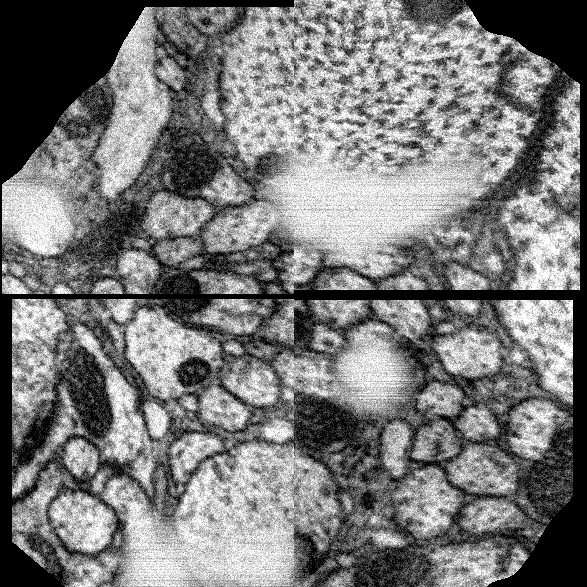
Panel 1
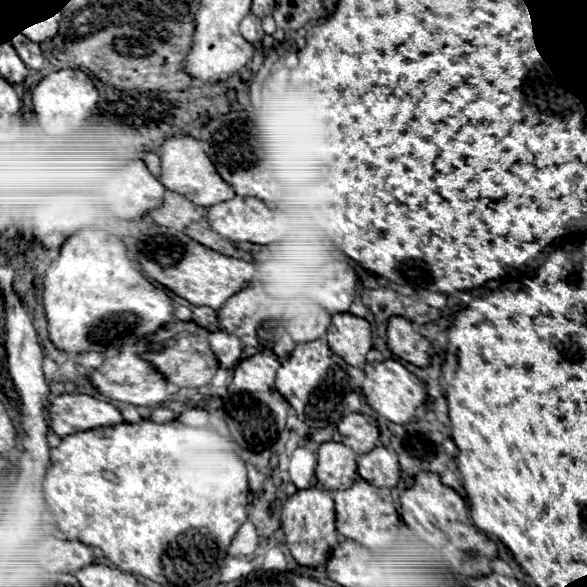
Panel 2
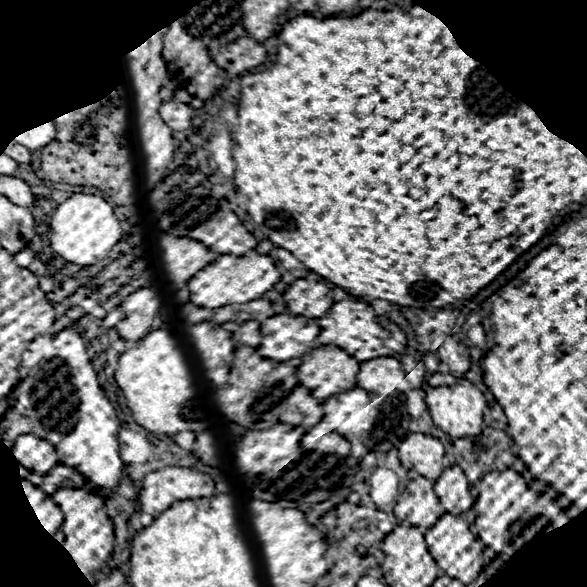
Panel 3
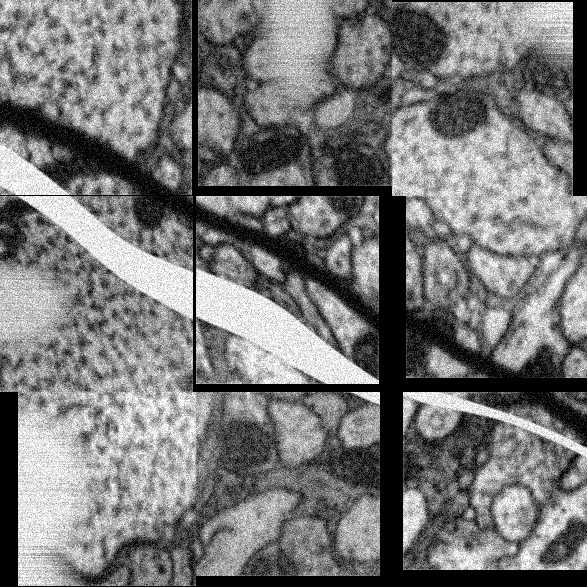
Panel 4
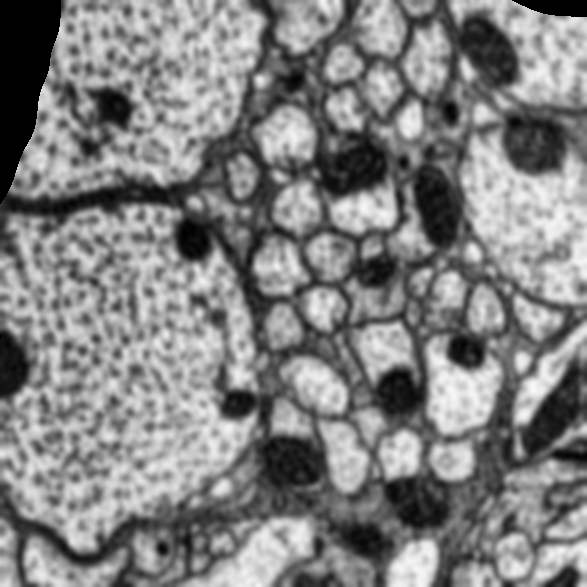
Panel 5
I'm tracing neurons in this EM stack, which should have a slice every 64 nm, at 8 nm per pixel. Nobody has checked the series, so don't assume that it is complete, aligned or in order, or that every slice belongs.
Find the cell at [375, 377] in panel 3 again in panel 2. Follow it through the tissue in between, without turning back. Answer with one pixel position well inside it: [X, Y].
[348, 335]

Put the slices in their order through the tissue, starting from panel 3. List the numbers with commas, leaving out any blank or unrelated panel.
3, 1, 4, 5, 2

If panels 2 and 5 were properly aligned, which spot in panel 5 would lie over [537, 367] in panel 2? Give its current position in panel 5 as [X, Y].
[153, 115]

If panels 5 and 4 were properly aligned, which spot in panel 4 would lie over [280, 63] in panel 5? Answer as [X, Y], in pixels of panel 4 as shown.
[205, 48]

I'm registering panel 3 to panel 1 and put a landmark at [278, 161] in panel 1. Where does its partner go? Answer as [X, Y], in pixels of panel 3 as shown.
[286, 217]

